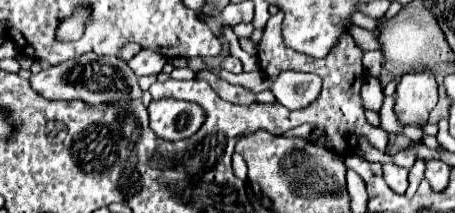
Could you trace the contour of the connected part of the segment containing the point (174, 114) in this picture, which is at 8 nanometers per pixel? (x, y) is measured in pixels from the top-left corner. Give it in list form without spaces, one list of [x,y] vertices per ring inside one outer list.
[[[162,98],[148,106],[150,128],[160,140],[186,140],[198,132],[206,114],[198,104]]]

